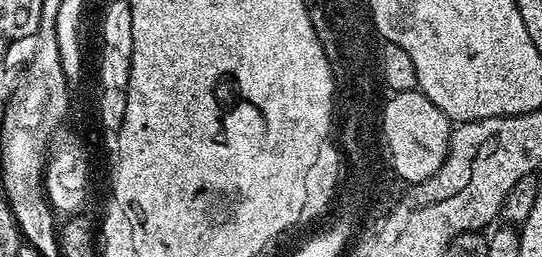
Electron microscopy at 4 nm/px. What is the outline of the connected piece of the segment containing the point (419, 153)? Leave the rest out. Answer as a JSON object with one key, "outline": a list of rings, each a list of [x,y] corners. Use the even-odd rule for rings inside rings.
{"outline":[[[416,89],[394,93],[383,133],[383,140],[391,150],[390,169],[409,186],[427,181],[438,171],[438,167],[442,167],[453,128],[453,122],[445,113],[438,111],[438,107],[434,107],[424,93]]]}

